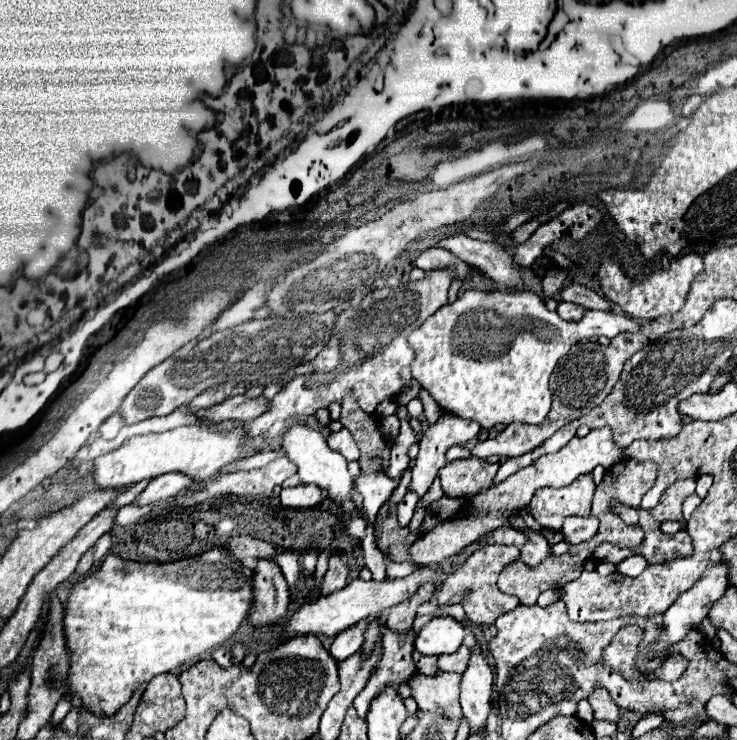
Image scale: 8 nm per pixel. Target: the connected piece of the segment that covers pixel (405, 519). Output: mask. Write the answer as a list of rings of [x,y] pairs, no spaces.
[[[406,492],[406,496],[404,496],[404,500],[398,504],[398,524],[400,526],[406,526],[408,522],[410,522],[410,518],[412,518],[412,514],[414,514],[414,510],[416,510],[416,504],[418,504],[418,496],[414,496],[414,492]]]

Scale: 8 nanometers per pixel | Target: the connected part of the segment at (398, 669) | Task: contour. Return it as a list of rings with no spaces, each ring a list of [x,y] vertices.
[[[386,628],[386,636],[382,636],[382,656],[364,686],[364,690],[354,698],[354,708],[358,716],[366,716],[370,710],[370,702],[388,686],[400,686],[408,684],[418,670],[412,660],[412,650],[414,650],[414,636],[394,636]]]

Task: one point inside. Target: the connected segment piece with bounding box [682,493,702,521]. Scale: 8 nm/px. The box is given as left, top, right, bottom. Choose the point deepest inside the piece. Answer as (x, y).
(693, 501)

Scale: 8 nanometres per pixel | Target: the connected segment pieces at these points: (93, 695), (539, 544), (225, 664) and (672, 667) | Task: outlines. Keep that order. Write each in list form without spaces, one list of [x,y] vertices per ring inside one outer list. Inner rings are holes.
[[[220,548],[170,564],[140,564],[108,554],[100,568],[74,584],[68,598],[66,640],[72,650],[68,694],[78,696],[90,710],[102,710],[106,716],[116,714],[116,710],[154,676],[180,670],[182,666],[188,668],[196,664],[202,654],[232,640],[254,606],[252,580],[254,572]]]
[[[530,532],[530,540],[526,542],[526,548],[522,548],[520,552],[522,552],[520,560],[522,560],[524,564],[530,564],[532,568],[538,566],[544,558],[552,556],[548,540],[546,540],[542,534],[534,534],[534,532]]]
[[[218,648],[214,654],[214,660],[218,662],[218,666],[222,666],[222,668],[232,668],[232,654],[230,654],[230,650],[228,648]]]
[[[676,654],[676,656],[670,656],[654,676],[662,678],[662,680],[676,680],[678,676],[682,676],[684,670],[686,670],[686,658]]]

